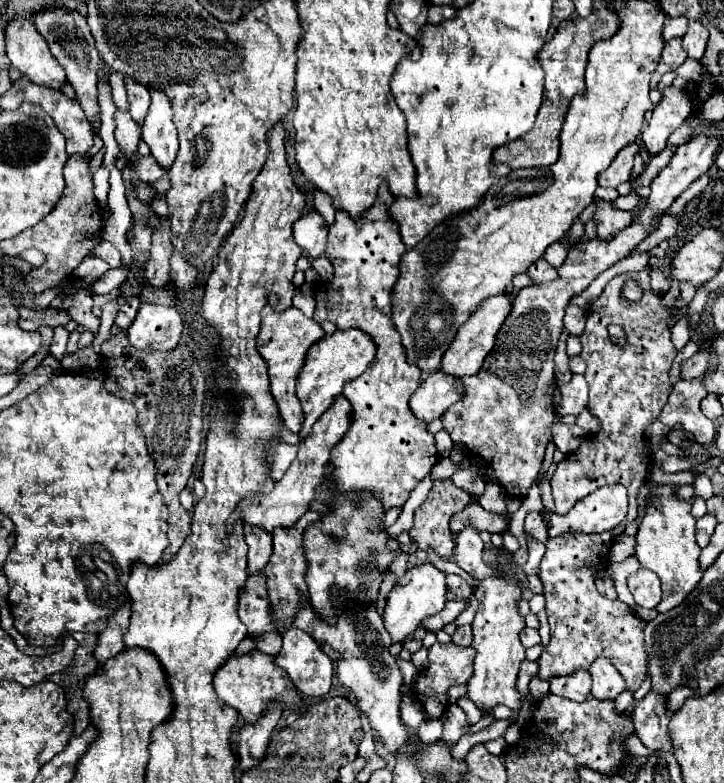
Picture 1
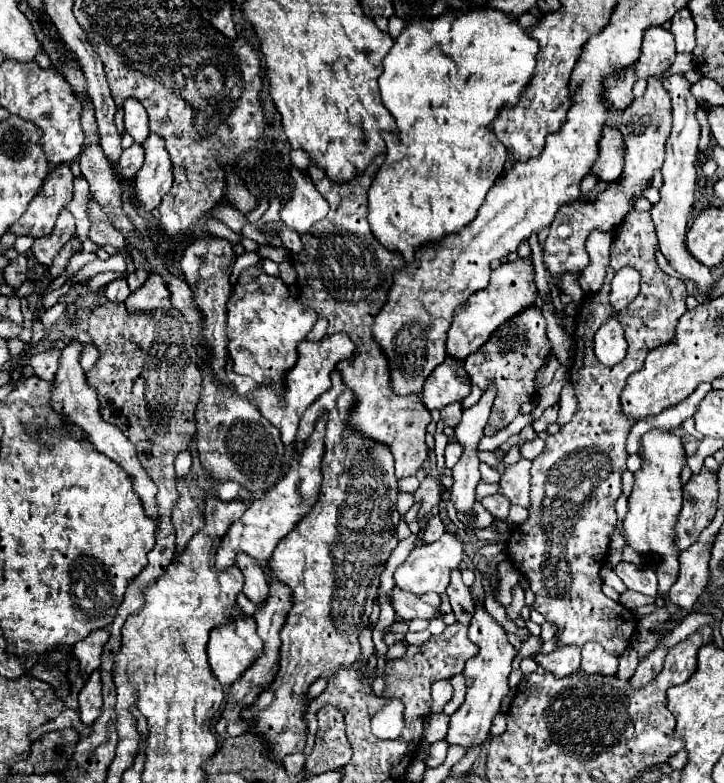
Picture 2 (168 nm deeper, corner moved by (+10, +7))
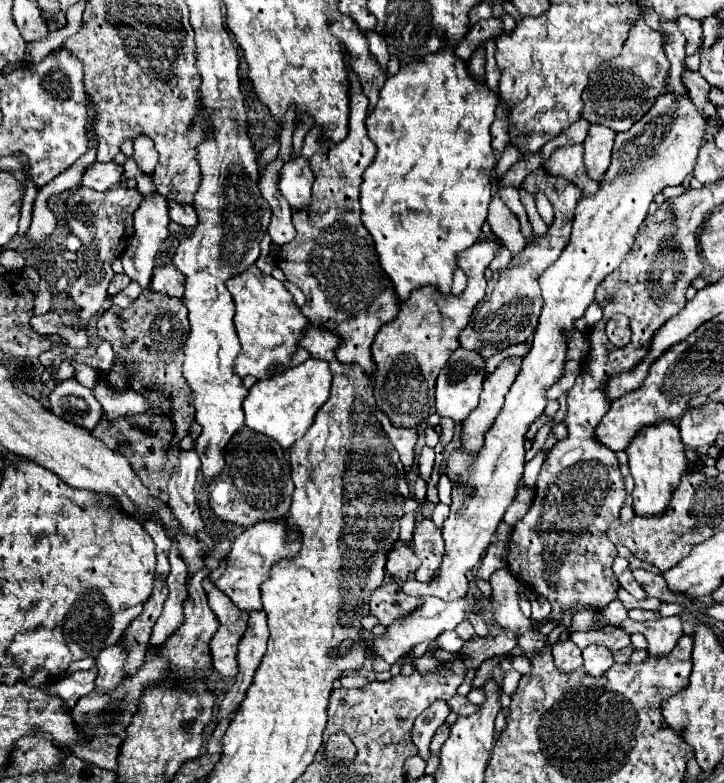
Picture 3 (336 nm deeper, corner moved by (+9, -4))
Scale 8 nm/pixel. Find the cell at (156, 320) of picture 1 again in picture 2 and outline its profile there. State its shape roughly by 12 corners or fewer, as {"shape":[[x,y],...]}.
{"shape":[[150,273],[146,283],[130,293],[126,307],[166,309],[170,291],[160,273]]}

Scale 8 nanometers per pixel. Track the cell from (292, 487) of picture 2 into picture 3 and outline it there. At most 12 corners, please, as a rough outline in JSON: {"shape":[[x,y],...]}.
{"shape":[[283,520],[245,528],[215,586],[241,610],[261,610],[259,586],[295,558]]}

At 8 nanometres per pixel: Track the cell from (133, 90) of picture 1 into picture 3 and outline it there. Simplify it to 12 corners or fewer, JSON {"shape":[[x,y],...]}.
{"shape":[[149,136],[133,140],[133,160],[145,174],[153,174],[157,152]]}

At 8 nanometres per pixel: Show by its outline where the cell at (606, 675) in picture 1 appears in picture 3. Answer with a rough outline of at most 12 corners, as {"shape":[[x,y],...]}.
{"shape":[[605,646],[583,650],[583,668],[591,676],[603,676],[613,654]]}

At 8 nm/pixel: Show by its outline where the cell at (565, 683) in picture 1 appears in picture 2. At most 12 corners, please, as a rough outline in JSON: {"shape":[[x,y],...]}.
{"shape":[[558,647],[536,655],[554,677],[566,677],[580,669],[580,649]]}

